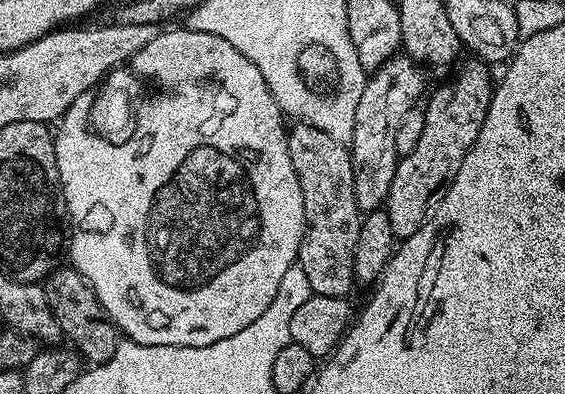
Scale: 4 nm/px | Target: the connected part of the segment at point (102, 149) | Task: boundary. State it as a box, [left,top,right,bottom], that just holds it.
[54,30,304,347]

